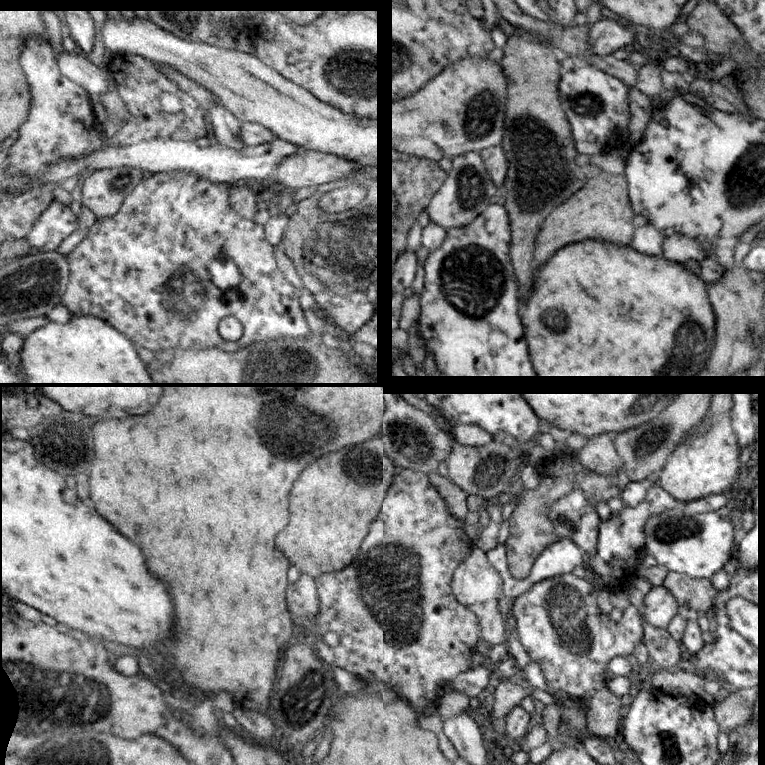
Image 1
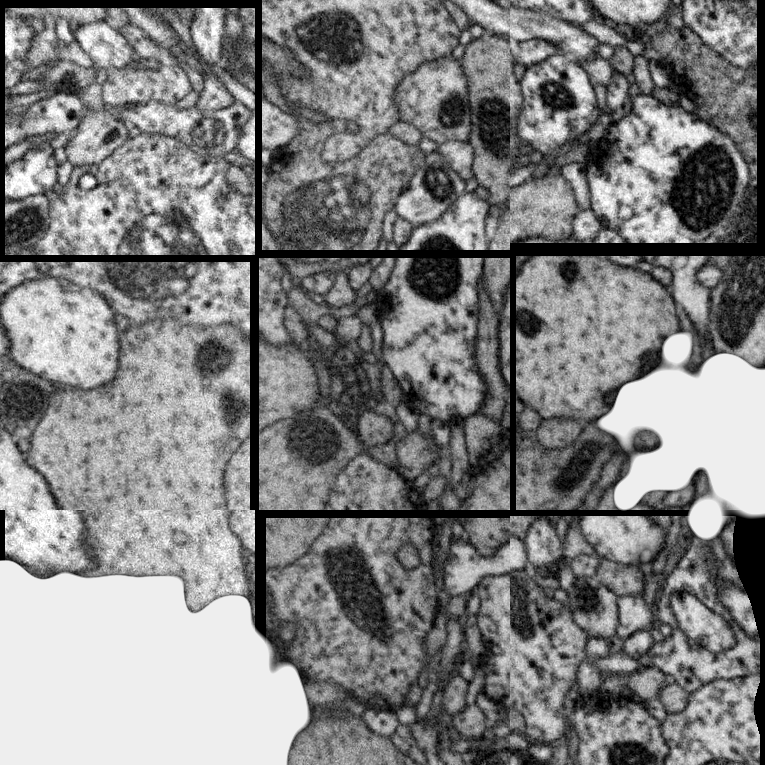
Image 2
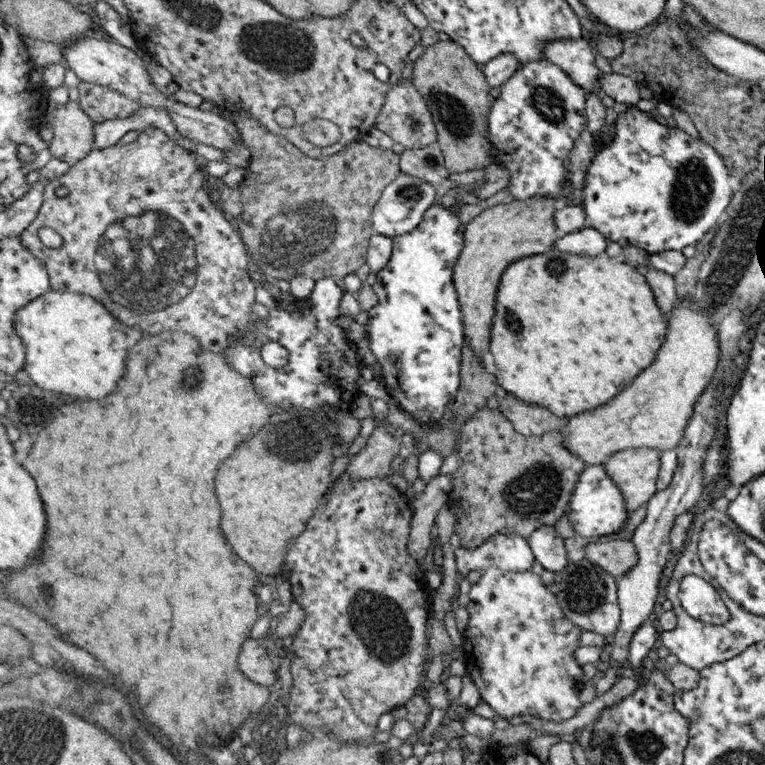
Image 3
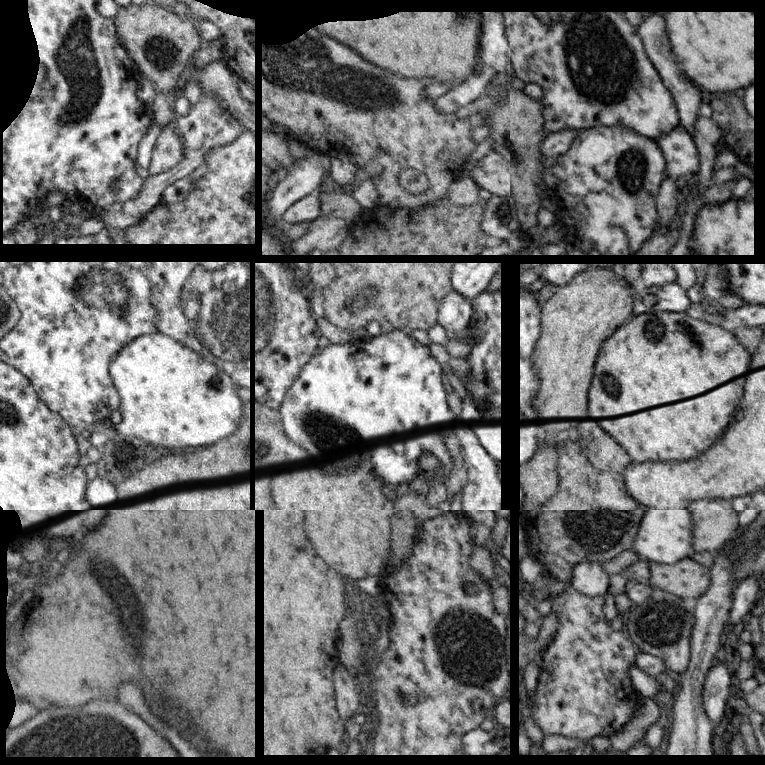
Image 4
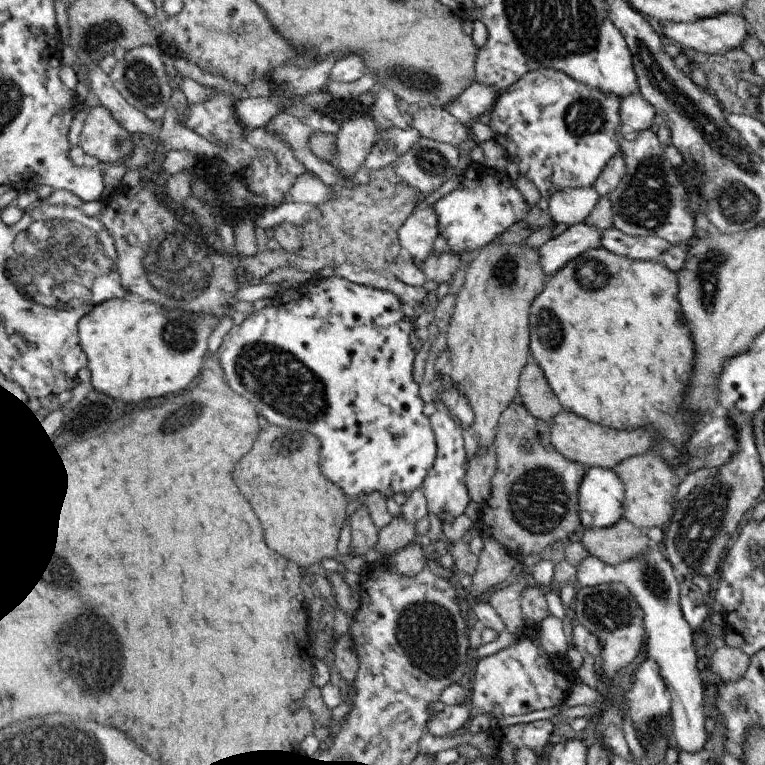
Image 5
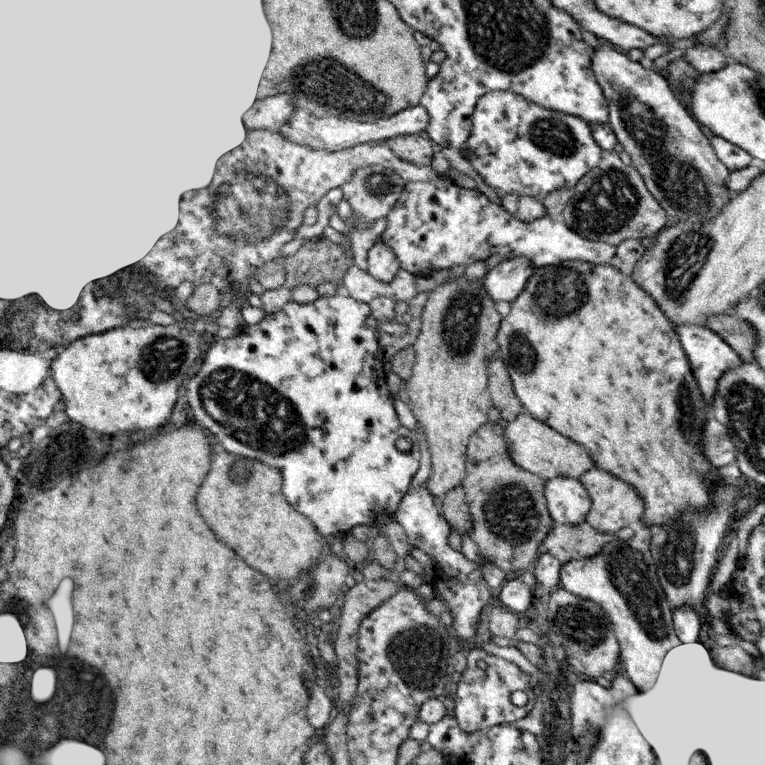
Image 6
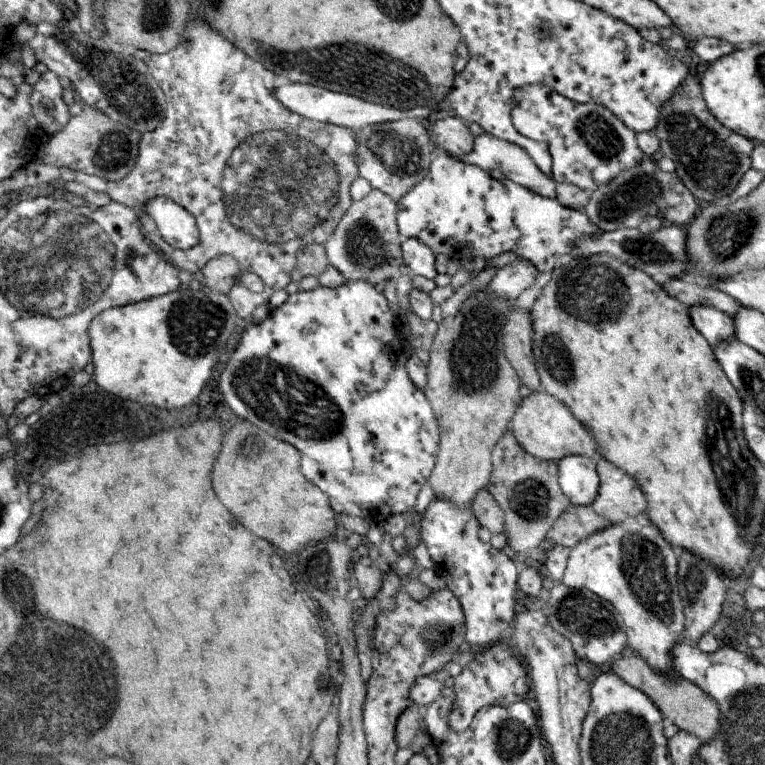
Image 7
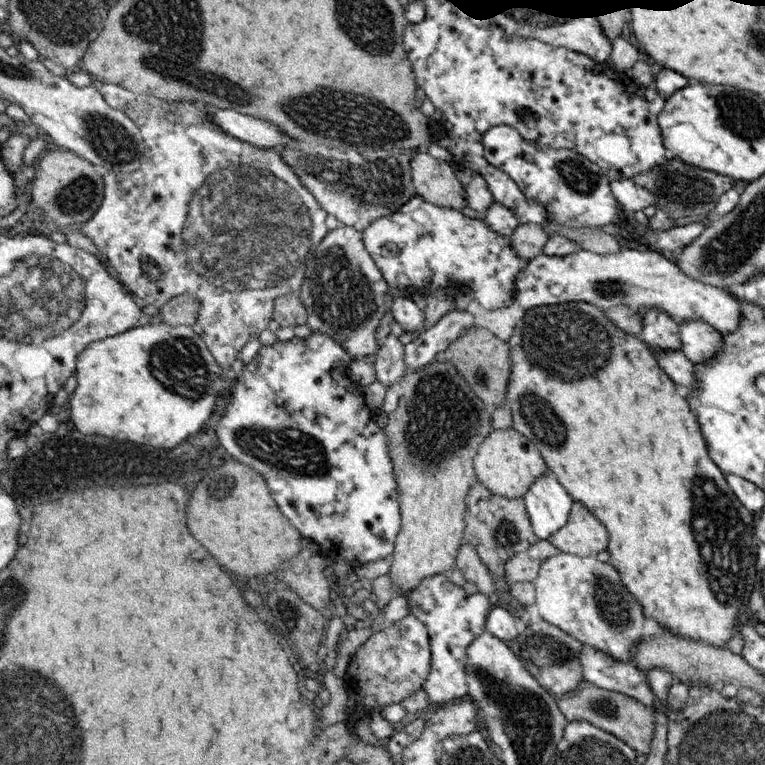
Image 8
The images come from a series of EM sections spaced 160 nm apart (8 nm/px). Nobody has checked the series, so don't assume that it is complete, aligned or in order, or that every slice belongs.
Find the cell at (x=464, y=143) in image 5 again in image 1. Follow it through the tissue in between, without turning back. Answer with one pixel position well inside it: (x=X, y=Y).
(x=464, y=110)

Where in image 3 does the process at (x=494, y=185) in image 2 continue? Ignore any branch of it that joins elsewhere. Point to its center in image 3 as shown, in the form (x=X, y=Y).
(x=460, y=97)

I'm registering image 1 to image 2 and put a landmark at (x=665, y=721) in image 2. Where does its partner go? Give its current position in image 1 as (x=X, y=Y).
(x=727, y=723)

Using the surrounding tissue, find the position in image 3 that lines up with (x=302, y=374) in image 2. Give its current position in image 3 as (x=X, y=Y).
(x=291, y=376)

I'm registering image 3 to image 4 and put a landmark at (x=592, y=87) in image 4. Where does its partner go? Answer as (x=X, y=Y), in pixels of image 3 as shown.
(x=505, y=30)

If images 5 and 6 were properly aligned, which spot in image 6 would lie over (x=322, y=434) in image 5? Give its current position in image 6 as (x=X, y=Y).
(x=299, y=457)

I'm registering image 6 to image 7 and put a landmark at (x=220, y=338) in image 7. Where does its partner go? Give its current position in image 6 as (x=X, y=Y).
(x=193, y=366)

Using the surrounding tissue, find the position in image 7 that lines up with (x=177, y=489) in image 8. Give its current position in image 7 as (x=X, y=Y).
(x=205, y=452)

